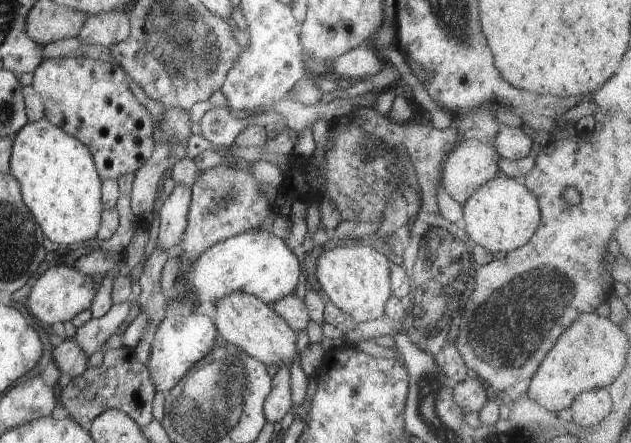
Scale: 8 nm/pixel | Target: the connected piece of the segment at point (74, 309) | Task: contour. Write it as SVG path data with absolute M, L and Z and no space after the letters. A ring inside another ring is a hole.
M58 265L50 267L36 279L30 289L28 299L31 315L40 319L44 325L54 325L57 321L71 321L78 313L90 309L97 289L94 280L74 266Z

